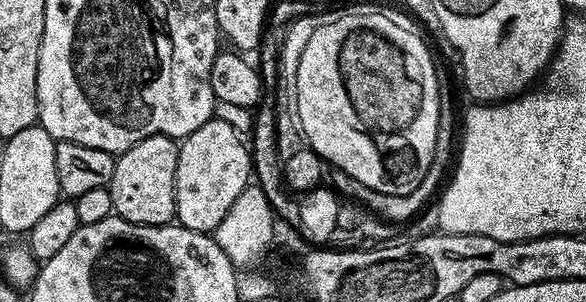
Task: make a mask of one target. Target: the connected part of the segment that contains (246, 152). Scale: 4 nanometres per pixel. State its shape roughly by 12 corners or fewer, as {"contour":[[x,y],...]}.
{"contour":[[217,119],[179,146],[175,220],[215,234],[253,176]]}

